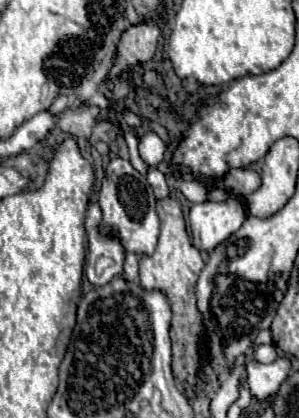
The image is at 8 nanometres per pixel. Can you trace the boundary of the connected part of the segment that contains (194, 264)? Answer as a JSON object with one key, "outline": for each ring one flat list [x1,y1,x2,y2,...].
{"outline":[[162,198,156,202,156,210,160,216,160,238,154,254,140,256,140,284,146,290,162,290,172,306,172,356,174,356,174,378,180,386,180,390,186,396,194,396,194,378,196,378,196,366,200,360,200,346,202,346,202,322,200,312,196,310,196,278,200,270,204,268,204,260,200,252,192,246,186,220,182,214,180,204,174,198]]}

